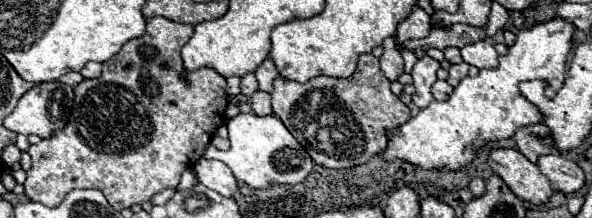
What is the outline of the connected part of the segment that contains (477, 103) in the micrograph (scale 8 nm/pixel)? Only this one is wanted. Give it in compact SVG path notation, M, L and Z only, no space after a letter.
M551 18L535 22L531 28L517 32L517 40L509 46L505 56L499 56L499 66L493 70L481 70L477 78L463 78L453 90L449 100L433 100L415 118L403 124L393 134L387 132L389 146L383 152L385 160L407 160L421 168L449 168L457 170L473 160L475 150L491 140L511 138L521 126L541 124L541 110L531 104L517 84L525 80L545 80L553 98L565 80L565 62L571 50L575 24L563 18Z

